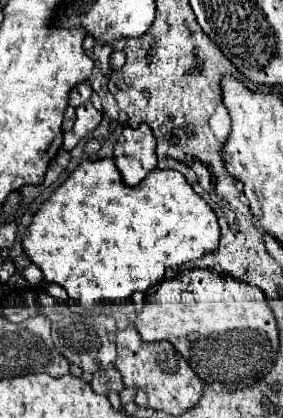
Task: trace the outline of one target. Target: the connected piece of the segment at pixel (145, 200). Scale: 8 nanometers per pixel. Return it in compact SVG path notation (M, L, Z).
M106 157L106 159L98 159L98 161L82 161L76 171L50 195L48 201L44 201L40 205L40 209L34 213L32 217L32 223L28 225L24 237L22 237L22 249L24 253L28 255L28 259L40 267L42 271L42 277L46 283L56 283L60 287L66 289L68 297L74 299L76 303L80 303L82 307L86 309L92 309L98 301L102 299L108 299L108 301L126 301L130 299L130 295L134 291L148 291L150 287L156 287L162 279L164 279L164 273L166 269L174 269L178 265L184 265L188 261L194 261L194 259L202 259L206 251L212 251L218 247L218 241L220 241L220 227L218 227L218 219L214 215L214 211L210 209L210 205L192 191L192 187L188 185L188 181L184 179L182 173L178 171L162 171L162 169L154 169L148 173L148 177L144 177L142 183L134 185L134 187L128 187L122 179L120 179L120 173L118 173L118 167L114 163L112 157Z

